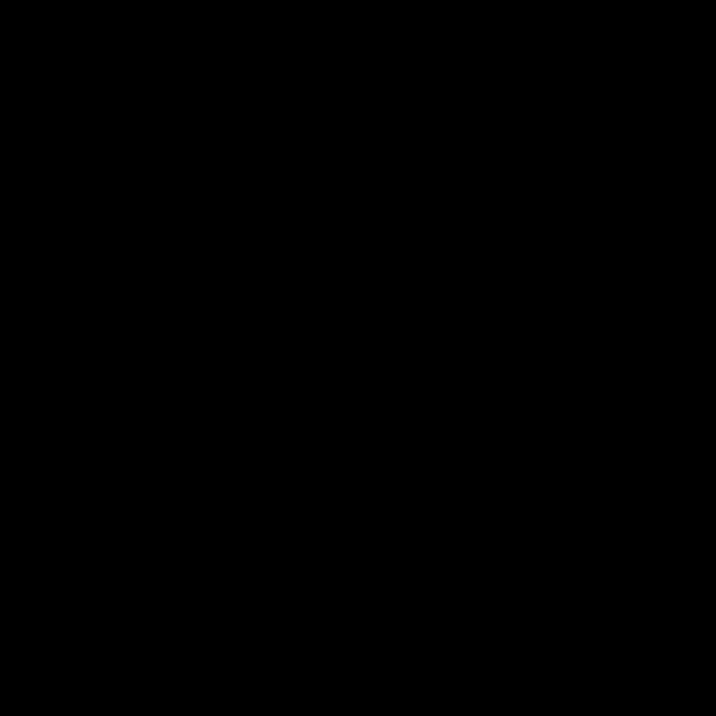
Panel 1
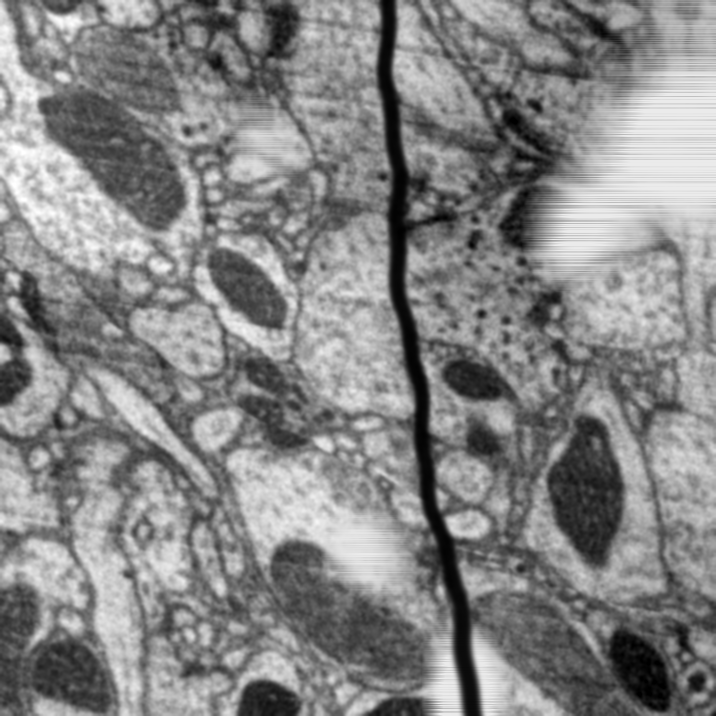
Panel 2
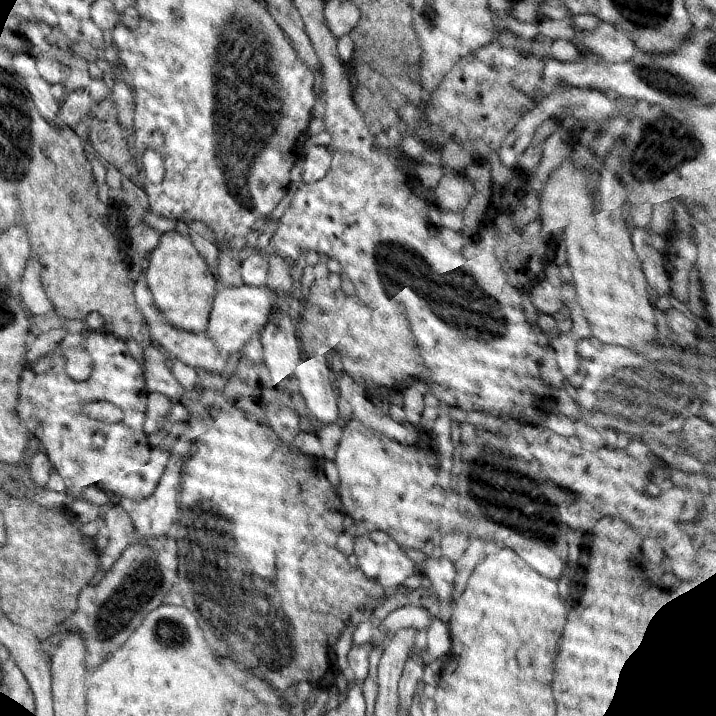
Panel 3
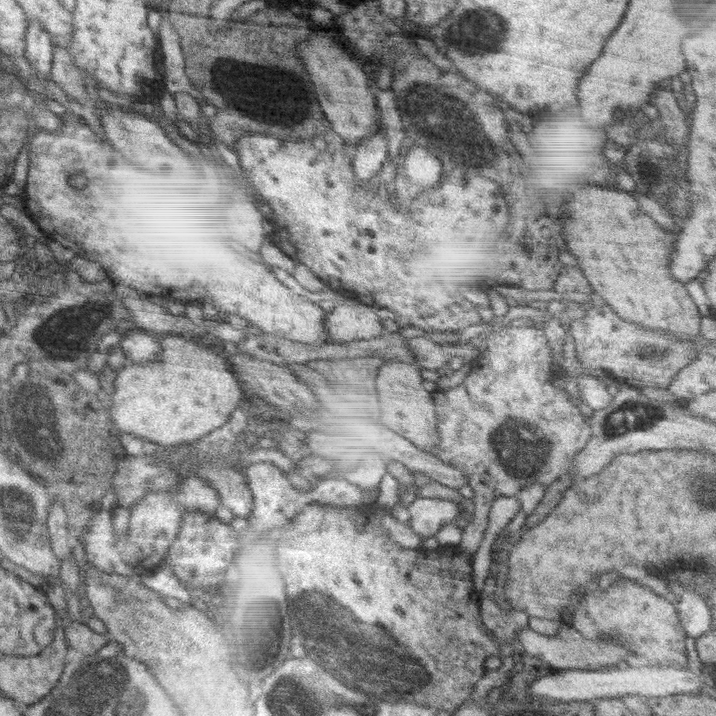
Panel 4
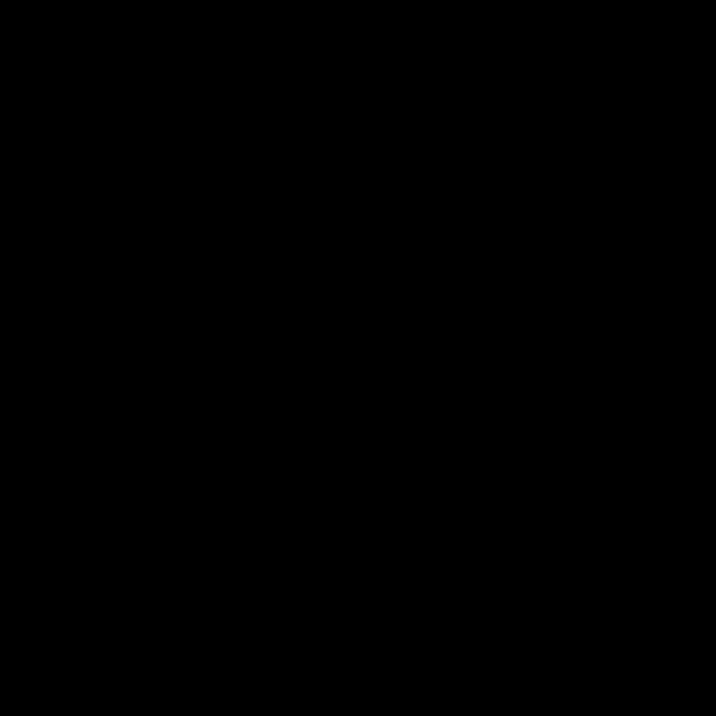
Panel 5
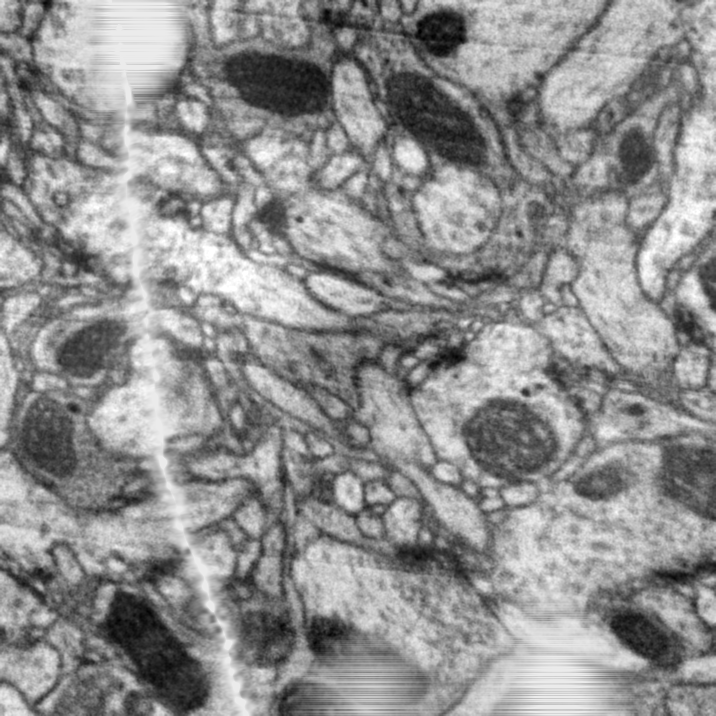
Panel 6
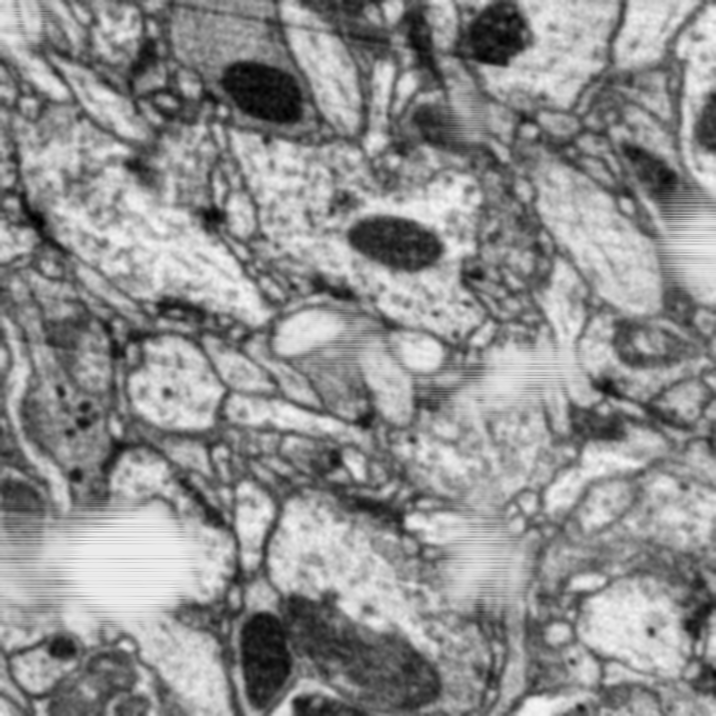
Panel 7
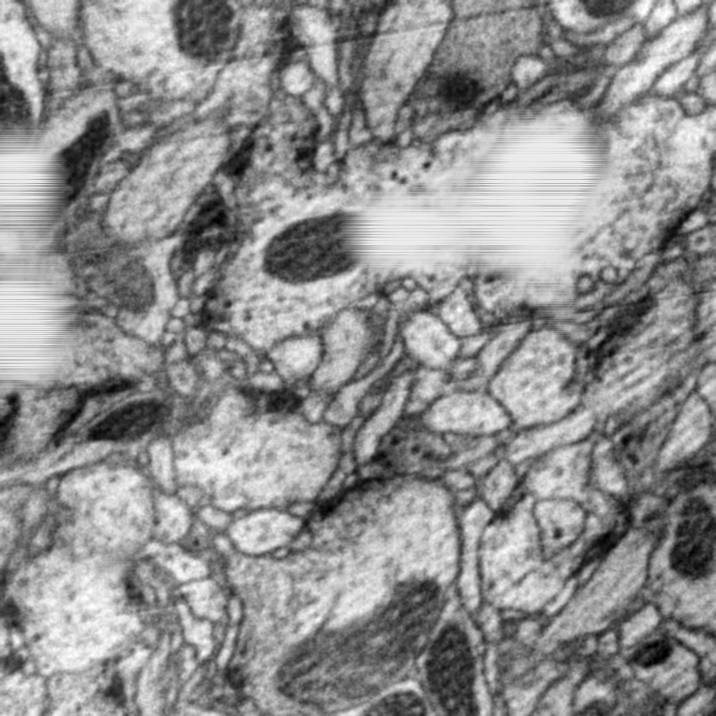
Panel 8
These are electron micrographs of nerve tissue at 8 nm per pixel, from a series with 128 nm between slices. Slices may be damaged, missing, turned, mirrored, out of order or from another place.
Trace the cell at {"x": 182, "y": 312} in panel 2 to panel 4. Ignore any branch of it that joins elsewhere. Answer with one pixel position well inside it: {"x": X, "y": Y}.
{"x": 176, "y": 401}

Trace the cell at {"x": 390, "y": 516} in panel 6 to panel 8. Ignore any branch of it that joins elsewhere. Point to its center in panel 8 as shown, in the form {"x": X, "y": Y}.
{"x": 262, "y": 531}

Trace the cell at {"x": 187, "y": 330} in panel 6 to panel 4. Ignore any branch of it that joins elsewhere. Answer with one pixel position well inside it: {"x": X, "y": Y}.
{"x": 154, "y": 319}

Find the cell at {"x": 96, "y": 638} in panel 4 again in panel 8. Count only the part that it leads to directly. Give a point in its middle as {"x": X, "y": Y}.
{"x": 645, "y": 623}

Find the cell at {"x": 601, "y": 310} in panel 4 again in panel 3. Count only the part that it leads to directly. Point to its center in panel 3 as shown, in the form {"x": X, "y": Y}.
{"x": 611, "y": 481}

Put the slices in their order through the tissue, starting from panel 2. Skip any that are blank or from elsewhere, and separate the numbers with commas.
2, 3, 8, 7, 4, 6

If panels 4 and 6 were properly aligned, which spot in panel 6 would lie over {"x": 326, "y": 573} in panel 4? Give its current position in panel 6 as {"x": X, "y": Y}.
{"x": 328, "y": 584}

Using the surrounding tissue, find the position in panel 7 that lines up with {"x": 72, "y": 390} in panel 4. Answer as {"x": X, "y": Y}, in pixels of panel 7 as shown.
{"x": 78, "y": 389}

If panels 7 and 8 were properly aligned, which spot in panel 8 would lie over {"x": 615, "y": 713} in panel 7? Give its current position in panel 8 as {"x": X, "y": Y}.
{"x": 100, "y": 713}

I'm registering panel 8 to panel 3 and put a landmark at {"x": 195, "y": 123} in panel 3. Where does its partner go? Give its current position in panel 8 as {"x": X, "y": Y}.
{"x": 599, "y": 227}

